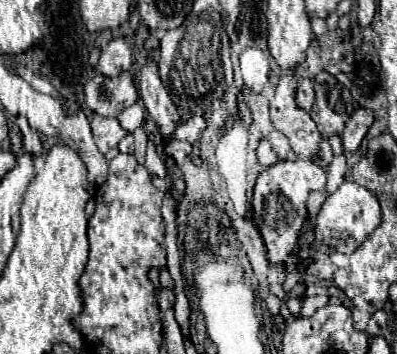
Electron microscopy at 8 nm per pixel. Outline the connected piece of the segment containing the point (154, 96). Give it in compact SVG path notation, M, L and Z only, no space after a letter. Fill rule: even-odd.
M150 62L140 72L138 90L140 90L140 98L142 98L150 118L156 122L156 126L158 126L160 134L166 138L166 142L170 142L170 136L174 134L180 116L178 116L178 110L176 110L170 94L166 92L166 88L158 76L156 62Z

